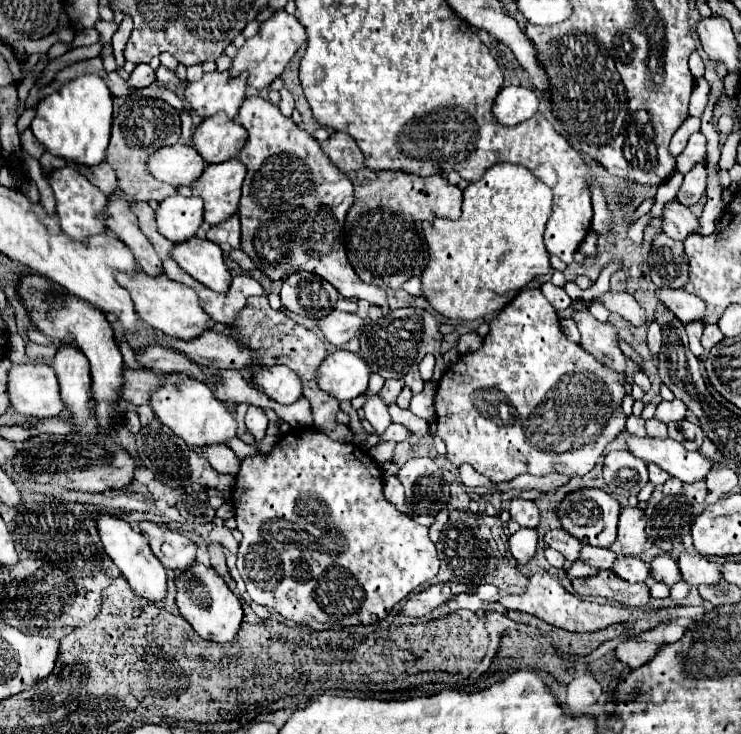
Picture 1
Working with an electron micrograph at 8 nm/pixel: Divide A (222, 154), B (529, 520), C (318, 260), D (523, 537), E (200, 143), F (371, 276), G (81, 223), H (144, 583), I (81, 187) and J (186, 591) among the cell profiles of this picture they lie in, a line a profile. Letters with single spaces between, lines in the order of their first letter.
A E
B
C
D
F
G I
H
J

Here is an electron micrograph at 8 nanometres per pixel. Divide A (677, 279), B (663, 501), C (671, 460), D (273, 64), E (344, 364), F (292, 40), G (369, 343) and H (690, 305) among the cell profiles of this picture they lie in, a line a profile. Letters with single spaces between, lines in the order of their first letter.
A
B
C
D F
E
G
H

